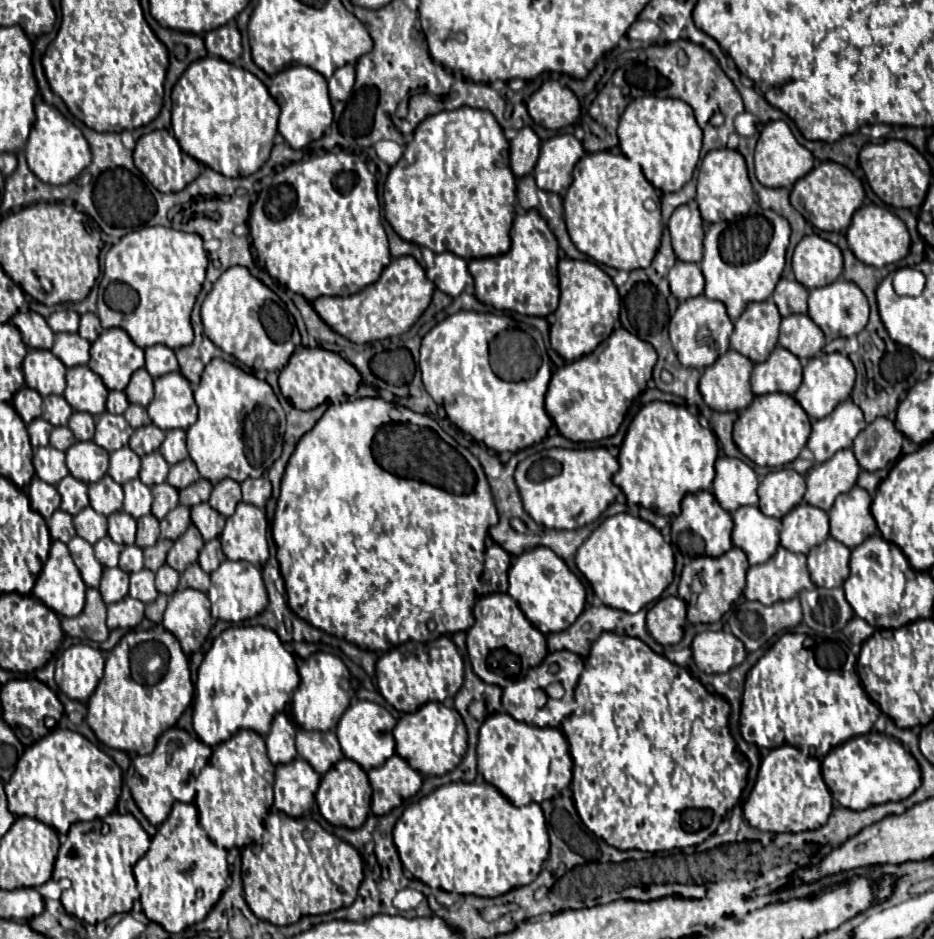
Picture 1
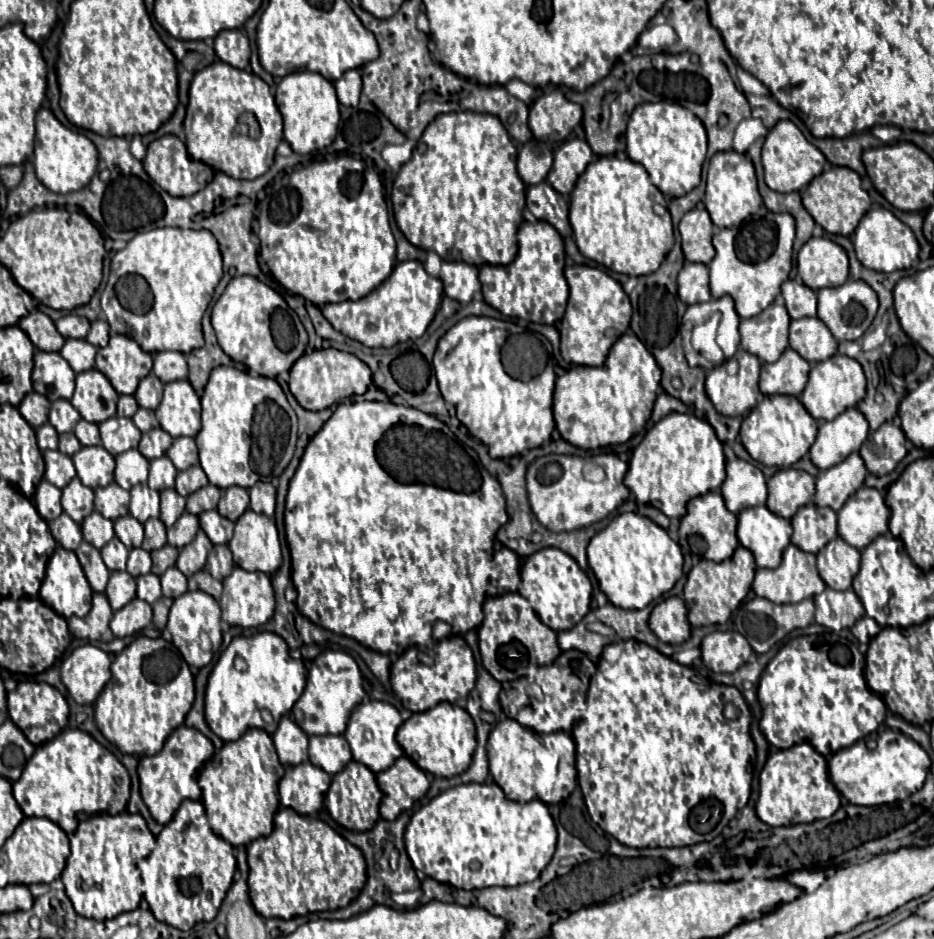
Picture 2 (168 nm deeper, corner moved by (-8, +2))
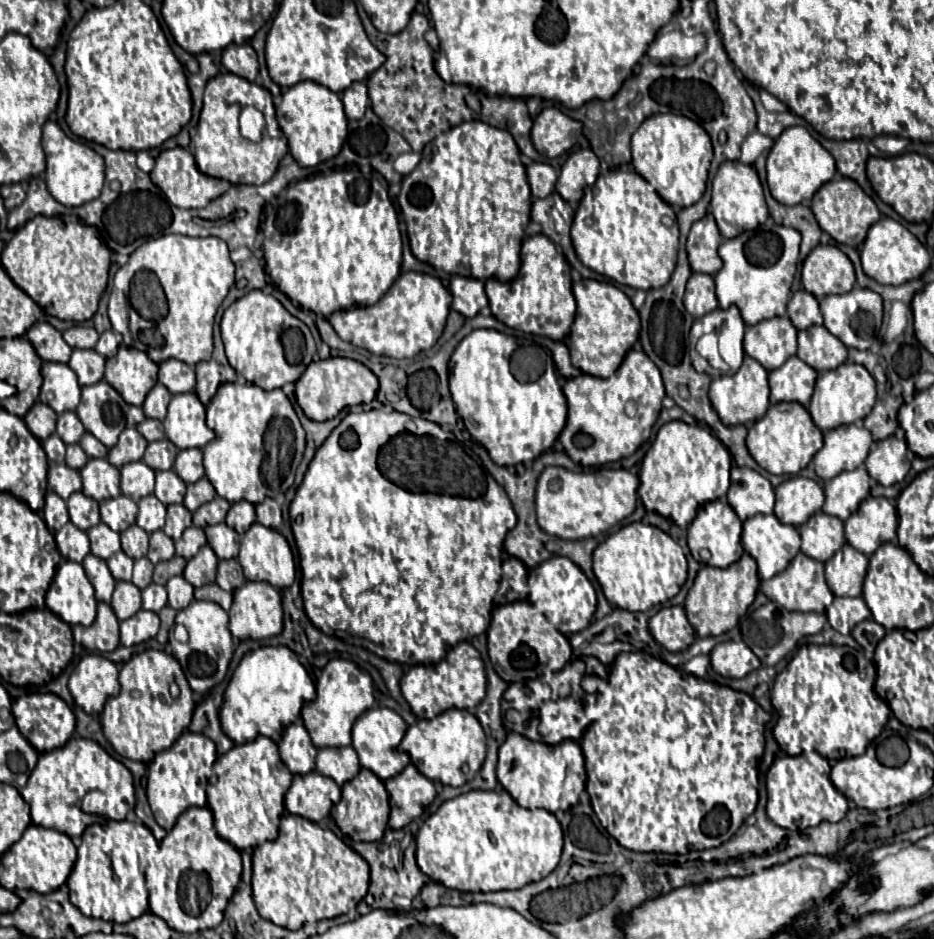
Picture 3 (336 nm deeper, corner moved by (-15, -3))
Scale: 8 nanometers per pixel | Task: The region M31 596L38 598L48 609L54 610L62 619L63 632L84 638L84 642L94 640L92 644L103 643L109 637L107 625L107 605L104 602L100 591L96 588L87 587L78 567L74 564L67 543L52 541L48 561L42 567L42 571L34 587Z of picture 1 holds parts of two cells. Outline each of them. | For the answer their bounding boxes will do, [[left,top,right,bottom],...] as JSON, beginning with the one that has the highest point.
[[31,541,86,617],[61,587,109,644]]

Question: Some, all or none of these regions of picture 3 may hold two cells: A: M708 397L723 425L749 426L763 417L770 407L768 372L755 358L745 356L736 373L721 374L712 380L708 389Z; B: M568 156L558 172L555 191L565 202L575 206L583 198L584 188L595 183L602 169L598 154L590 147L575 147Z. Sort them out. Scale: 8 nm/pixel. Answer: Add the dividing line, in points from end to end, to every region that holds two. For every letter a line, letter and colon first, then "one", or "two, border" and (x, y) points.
A: one
B: one

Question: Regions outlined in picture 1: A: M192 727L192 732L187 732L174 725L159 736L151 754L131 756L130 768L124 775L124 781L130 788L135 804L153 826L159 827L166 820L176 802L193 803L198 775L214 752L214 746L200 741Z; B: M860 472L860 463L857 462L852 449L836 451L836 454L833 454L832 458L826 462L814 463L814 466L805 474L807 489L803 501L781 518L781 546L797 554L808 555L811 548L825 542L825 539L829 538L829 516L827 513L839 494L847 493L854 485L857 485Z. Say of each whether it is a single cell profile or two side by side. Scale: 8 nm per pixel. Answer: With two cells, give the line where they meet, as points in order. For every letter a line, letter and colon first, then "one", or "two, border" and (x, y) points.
A: one
B: two, border (803, 501), (820, 507), (826, 513)

